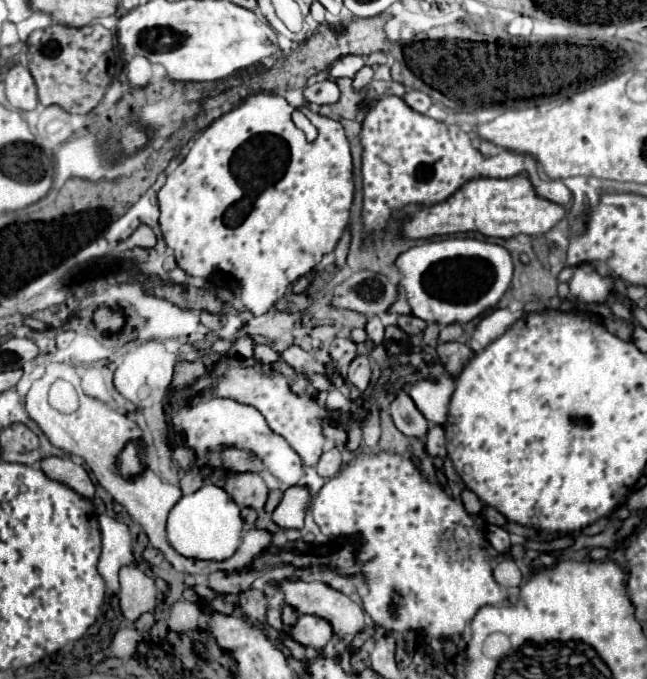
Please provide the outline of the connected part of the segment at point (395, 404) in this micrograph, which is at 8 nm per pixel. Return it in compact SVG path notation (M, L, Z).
M397 395L391 401L391 415L403 435L417 439L423 439L427 435L427 419L421 415L409 395Z

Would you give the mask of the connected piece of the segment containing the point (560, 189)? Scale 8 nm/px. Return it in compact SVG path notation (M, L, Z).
M553 181L553 201L557 205L567 207L567 203L571 203L571 199L573 199L571 191L567 191L567 187L561 181Z

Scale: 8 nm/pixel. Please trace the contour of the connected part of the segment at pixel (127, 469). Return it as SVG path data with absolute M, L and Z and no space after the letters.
M137 443L125 445L125 449L121 451L121 457L119 457L119 469L121 469L123 477L137 475L143 469L143 461L141 461L139 445Z

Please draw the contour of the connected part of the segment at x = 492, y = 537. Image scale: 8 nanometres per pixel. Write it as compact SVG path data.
M487 525L485 537L487 537L487 541L491 543L491 547L493 547L497 553L507 555L507 551L509 551L509 533L507 533L503 527Z

